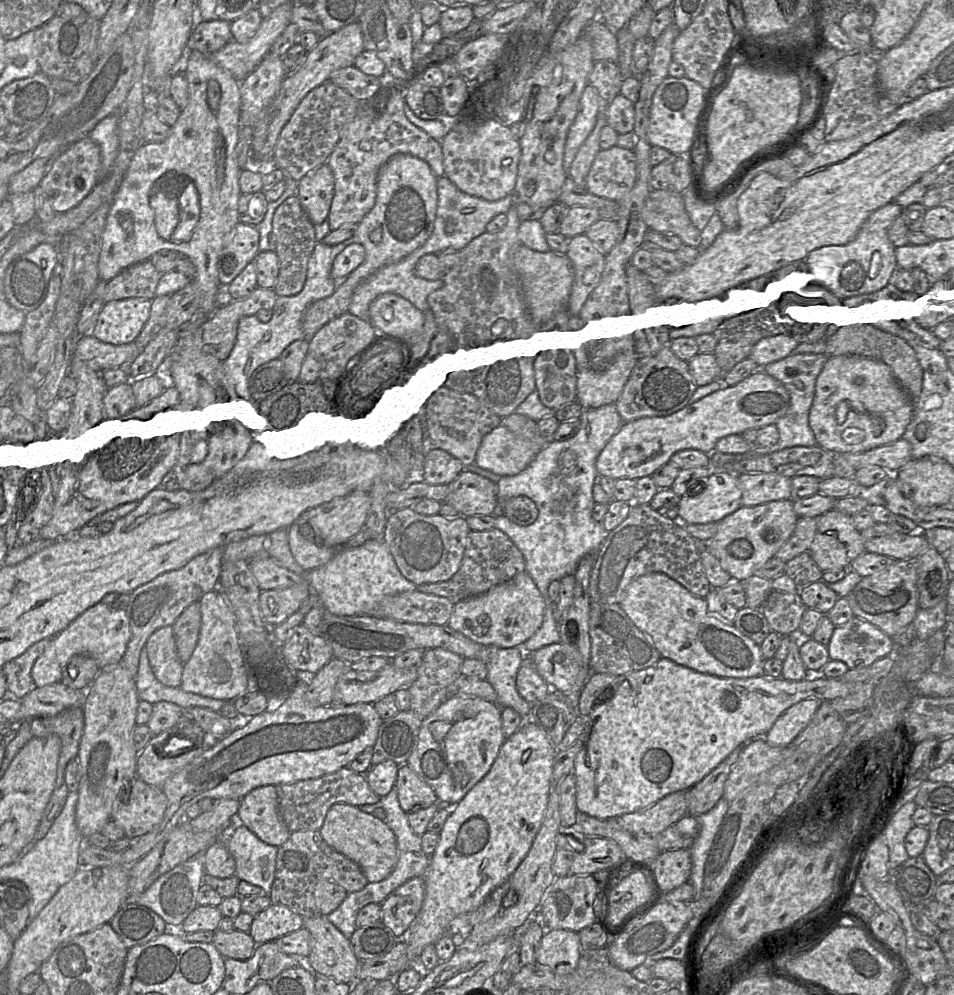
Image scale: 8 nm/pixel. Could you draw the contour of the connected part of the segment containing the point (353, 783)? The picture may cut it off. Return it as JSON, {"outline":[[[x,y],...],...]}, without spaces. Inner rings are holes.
{"outline":[[[349,767],[316,779],[277,785],[276,790],[279,814],[290,832],[319,831],[329,809],[334,804],[347,803],[361,807],[366,804],[378,803],[381,798],[370,788],[366,775],[354,772]]]}

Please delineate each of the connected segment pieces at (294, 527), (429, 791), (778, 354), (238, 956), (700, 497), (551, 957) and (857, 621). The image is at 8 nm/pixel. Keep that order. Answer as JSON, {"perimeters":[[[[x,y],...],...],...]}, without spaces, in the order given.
{"perimeters":[[[[293,522],[287,528],[289,547],[295,561],[305,570],[310,571],[328,563],[338,548],[318,545],[306,539],[300,533],[301,525]]],[[[407,764],[400,767],[396,784],[401,808],[407,814],[439,802],[434,789]]],[[[786,334],[767,336],[752,346],[749,357],[756,363],[757,367],[763,368],[768,363],[791,354],[797,345],[798,341]]],[[[219,929],[213,932],[212,944],[222,957],[239,961],[249,959],[257,946],[249,933],[237,930],[226,933]]],[[[714,472],[700,478],[705,483],[702,493],[681,496],[678,505],[678,518],[682,523],[718,523],[742,506],[742,492],[737,476],[728,472]]],[[[565,929],[546,930],[537,950],[536,963],[561,975],[572,973],[582,954],[579,934]]],[[[856,616],[835,627],[827,646],[830,659],[844,662],[849,669],[870,667],[892,648],[892,638]]]]}

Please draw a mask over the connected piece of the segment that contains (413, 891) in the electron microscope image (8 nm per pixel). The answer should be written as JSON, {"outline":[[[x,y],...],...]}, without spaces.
{"outline":[[[413,877],[396,888],[380,905],[381,921],[397,938],[405,935],[425,898],[423,877]]]}

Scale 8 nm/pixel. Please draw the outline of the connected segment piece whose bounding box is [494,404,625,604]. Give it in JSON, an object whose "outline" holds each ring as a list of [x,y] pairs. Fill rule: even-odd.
{"outline":[[[615,404],[583,409],[579,420],[578,431],[572,438],[563,441],[549,440],[522,472],[513,476],[502,476],[497,482],[499,510],[494,515],[494,528],[503,531],[521,551],[525,559],[525,572],[532,577],[548,604],[550,583],[555,580],[560,581],[567,575],[574,575],[580,560],[586,555],[597,553],[608,534],[602,523],[592,518],[595,504],[592,490],[594,483],[598,481],[595,464],[599,453],[625,422]],[[516,496],[526,496],[535,503],[539,513],[532,524],[518,525],[501,513],[503,502]]]}

